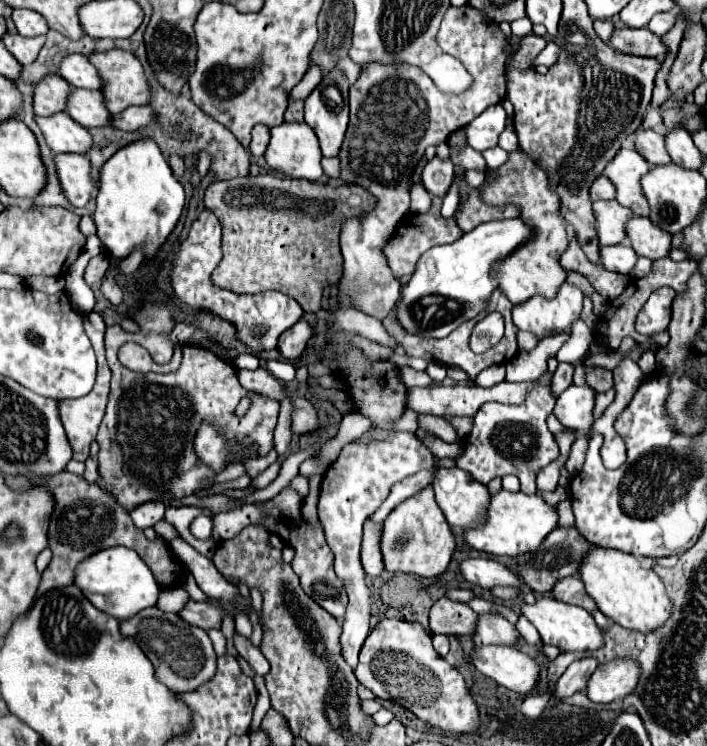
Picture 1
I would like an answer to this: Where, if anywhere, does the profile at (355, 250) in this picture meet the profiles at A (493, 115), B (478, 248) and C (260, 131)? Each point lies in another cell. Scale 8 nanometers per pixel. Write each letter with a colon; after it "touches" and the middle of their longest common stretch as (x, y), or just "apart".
A: touches (480, 113)
B: touches (398, 301)
C: apart

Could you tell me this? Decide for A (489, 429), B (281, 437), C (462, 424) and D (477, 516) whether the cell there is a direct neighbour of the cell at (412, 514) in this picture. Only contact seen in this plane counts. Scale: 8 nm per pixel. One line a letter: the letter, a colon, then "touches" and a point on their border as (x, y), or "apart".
A: apart
B: apart
C: apart
D: touches (439, 506)

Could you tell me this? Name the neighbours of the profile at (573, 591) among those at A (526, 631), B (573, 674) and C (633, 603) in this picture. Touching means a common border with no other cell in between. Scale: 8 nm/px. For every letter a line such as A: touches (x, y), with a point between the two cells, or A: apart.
A: apart
B: apart
C: touches (587, 592)

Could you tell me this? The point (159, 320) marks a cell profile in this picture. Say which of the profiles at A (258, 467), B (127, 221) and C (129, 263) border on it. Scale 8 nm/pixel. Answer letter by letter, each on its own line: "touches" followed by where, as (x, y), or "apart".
A: touches (256, 454)
B: apart
C: apart

